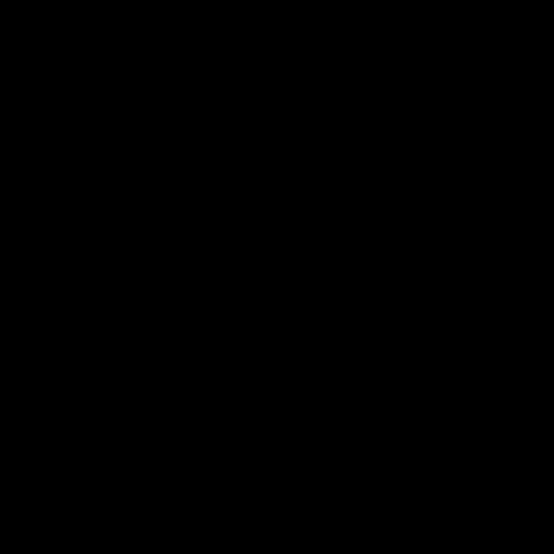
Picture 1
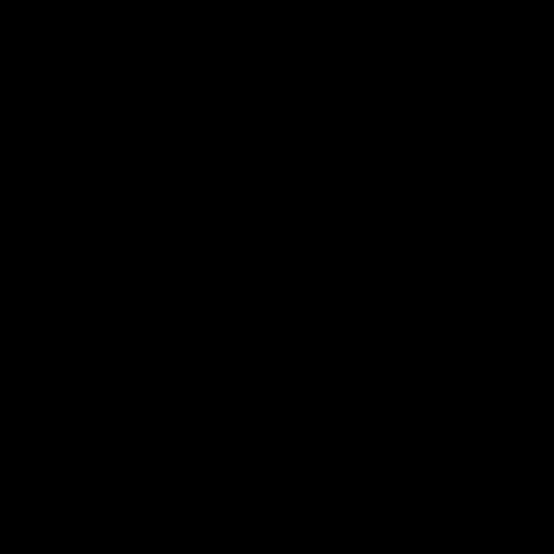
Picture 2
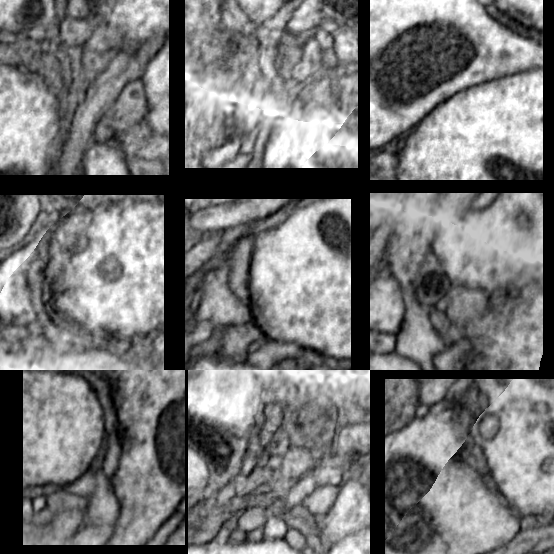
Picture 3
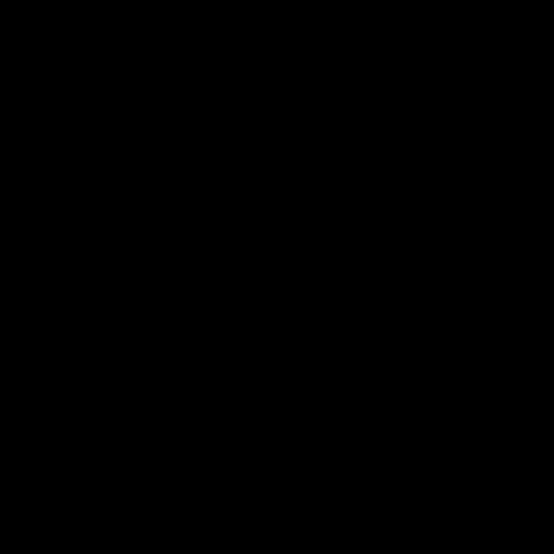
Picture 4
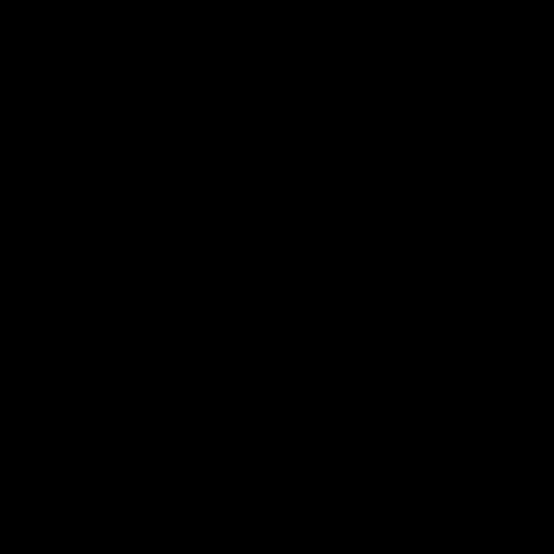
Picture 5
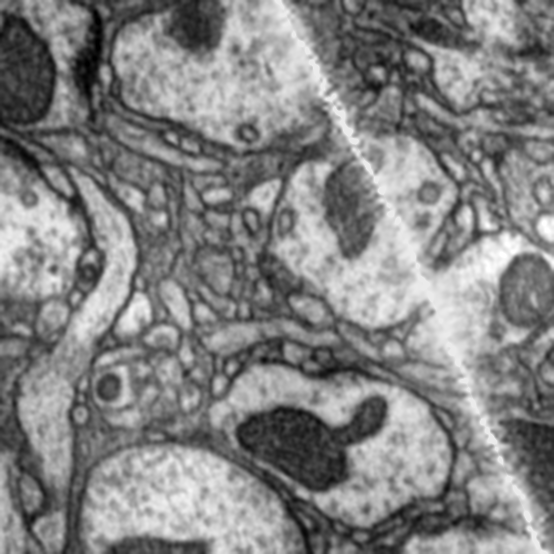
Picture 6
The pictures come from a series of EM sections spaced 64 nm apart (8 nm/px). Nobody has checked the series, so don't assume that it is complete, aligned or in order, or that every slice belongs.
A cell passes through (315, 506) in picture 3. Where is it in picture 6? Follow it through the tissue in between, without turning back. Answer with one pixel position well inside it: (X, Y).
(202, 312)

